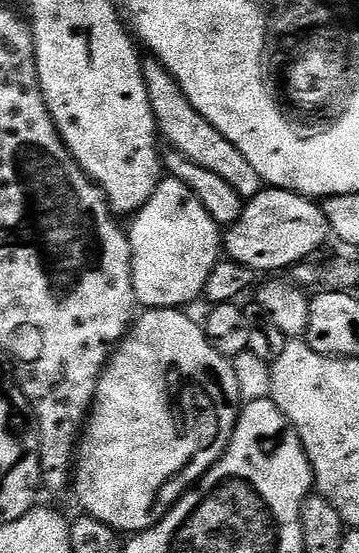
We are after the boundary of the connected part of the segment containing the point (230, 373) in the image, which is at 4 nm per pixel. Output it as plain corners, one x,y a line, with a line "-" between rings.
151,308
142,313
135,319
130,331
113,349
110,359
106,361
106,367
102,370
102,377
98,379
98,389
94,395
94,403
90,406
90,414
84,421
72,473
72,493
74,492
75,498
78,499
78,504
82,507
81,511
85,515
104,522
119,534
143,532
156,526
156,522
165,518
168,510
172,510
174,503
188,489
193,488
202,479
202,475
225,454
232,434
236,430
238,413
244,403
240,394
240,382
236,382
236,370
233,363
210,345
205,327
199,321
197,324
192,317
185,316
185,311
177,308

